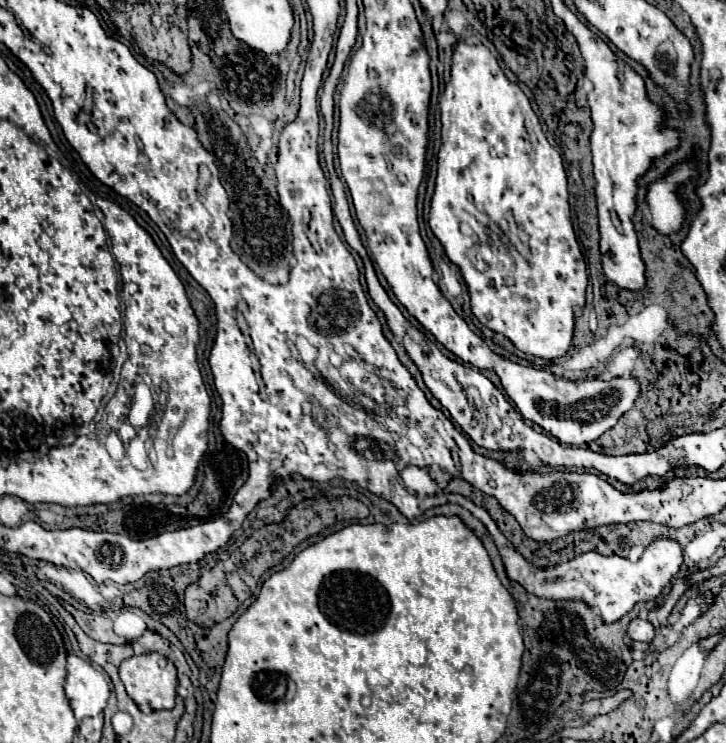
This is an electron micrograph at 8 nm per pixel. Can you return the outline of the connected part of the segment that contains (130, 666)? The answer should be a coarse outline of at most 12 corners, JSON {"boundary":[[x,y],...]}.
{"boundary":[[161,654],[119,674],[137,706],[175,706],[177,670]]}

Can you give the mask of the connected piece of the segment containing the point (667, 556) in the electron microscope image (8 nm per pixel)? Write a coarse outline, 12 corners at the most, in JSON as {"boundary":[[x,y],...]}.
{"boundary":[[481,522],[509,580],[539,598],[583,602],[605,624],[655,600],[683,550],[655,540],[637,562],[589,552],[533,566]]}

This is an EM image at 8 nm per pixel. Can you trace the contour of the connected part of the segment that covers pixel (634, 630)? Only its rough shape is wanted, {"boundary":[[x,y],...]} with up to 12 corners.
{"boundary":[[631,620],[627,634],[631,640],[653,640],[653,626],[649,620]]}

